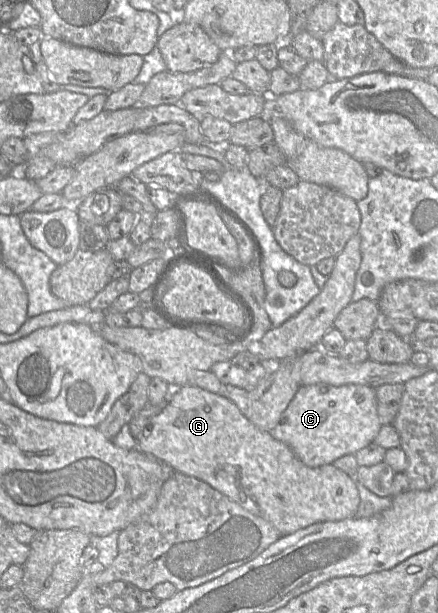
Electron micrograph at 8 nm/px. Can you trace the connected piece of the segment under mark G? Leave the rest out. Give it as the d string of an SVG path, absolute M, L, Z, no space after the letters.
M189 384L172 390L162 410L145 426L138 449L167 463L175 472L206 482L252 514L270 522L282 536L314 523L354 517L360 503L355 478L333 464L306 466L288 445L256 427L234 402Z

